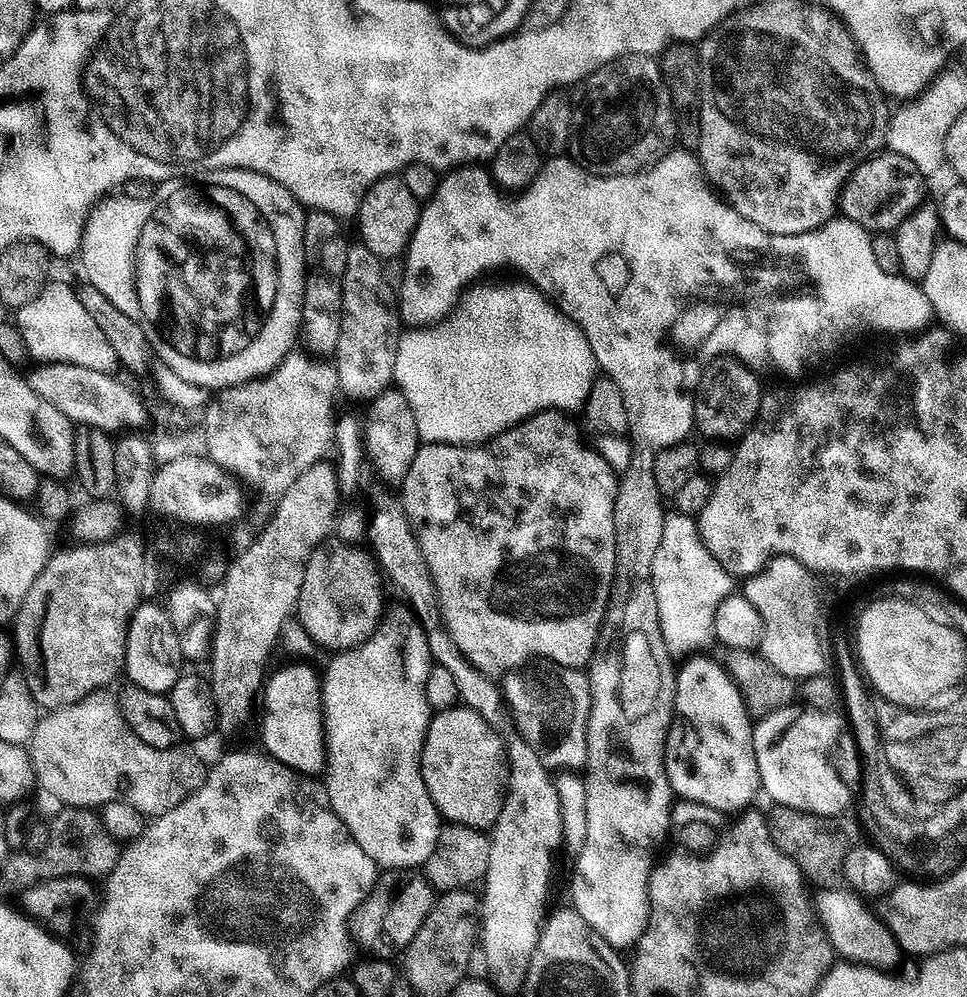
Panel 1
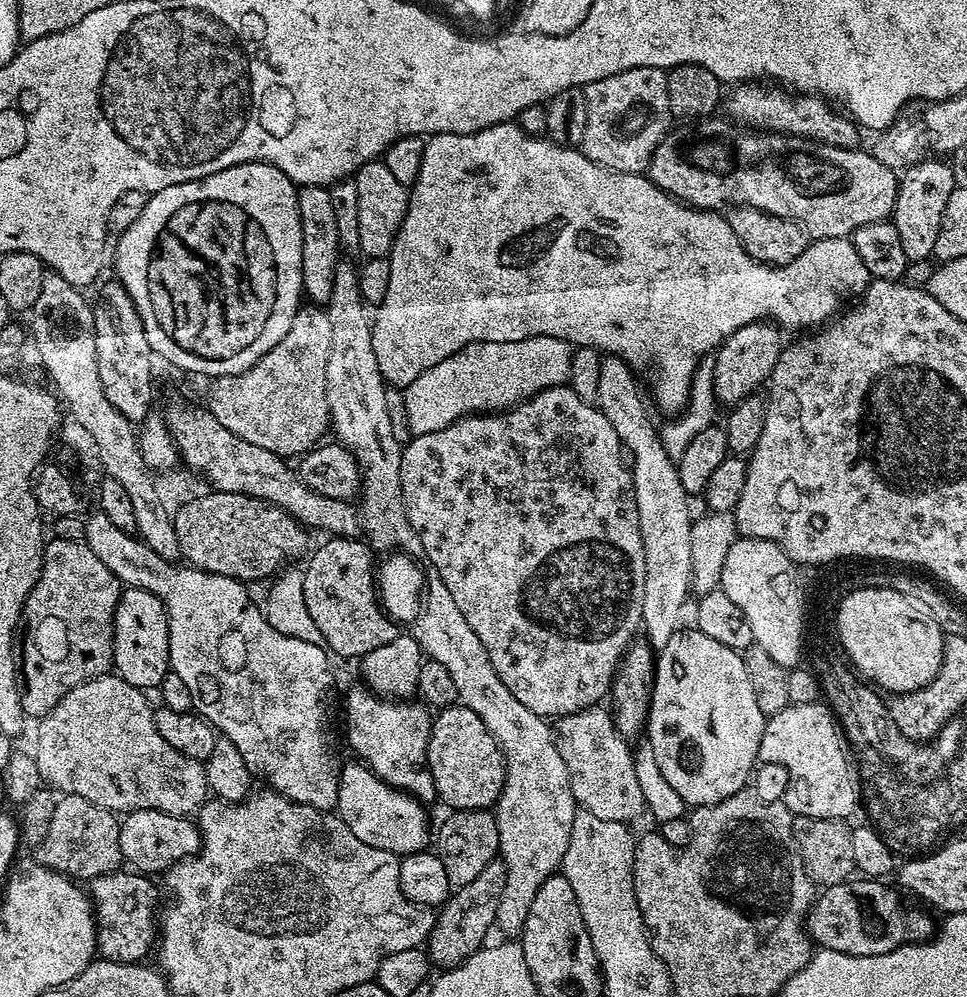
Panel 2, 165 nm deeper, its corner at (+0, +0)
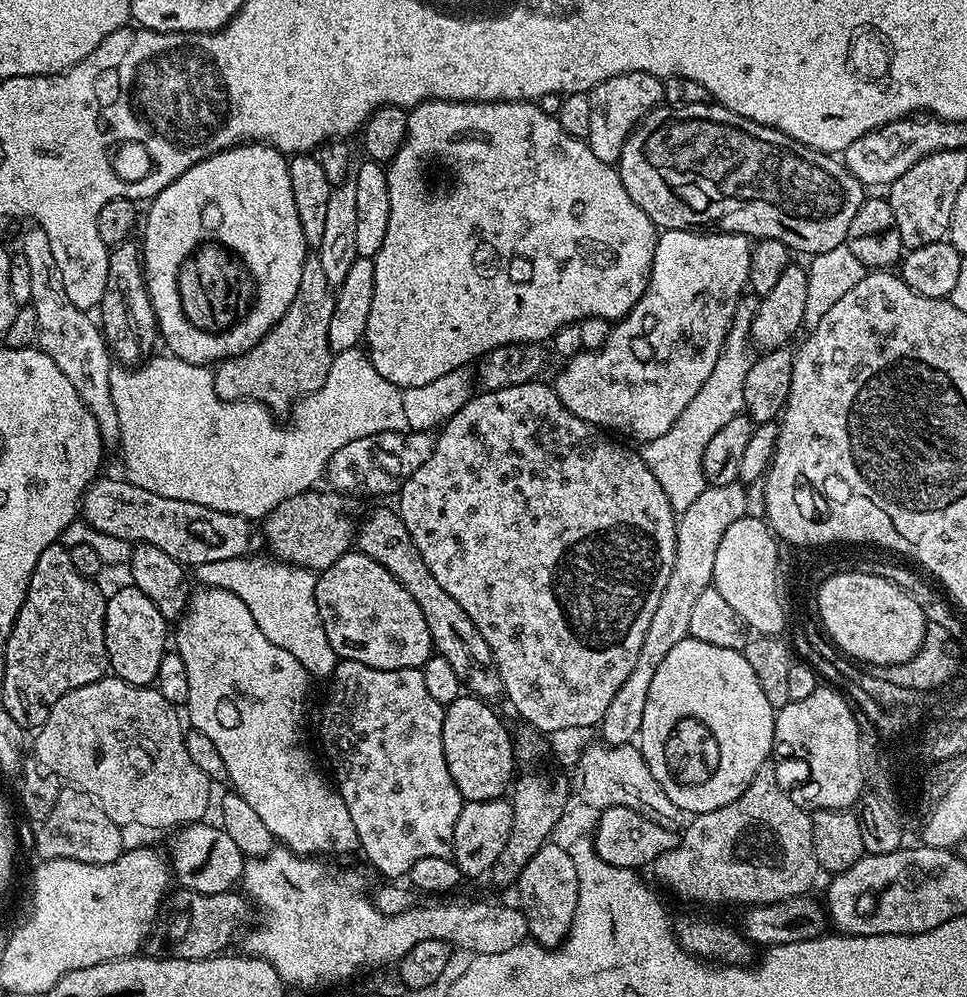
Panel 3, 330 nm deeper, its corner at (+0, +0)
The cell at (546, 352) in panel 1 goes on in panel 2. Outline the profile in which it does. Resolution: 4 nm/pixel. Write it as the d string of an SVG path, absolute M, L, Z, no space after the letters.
M535 336L522 342L467 344L446 362L430 366L403 389L408 430L412 436L442 430L455 420L477 414L499 414L547 388L569 383L573 345L562 338Z

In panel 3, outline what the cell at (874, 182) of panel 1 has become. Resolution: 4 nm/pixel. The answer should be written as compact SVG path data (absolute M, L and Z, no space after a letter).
M691 104L690 106L660 106L645 114L640 125L626 138L622 146L622 154L618 161L618 171L622 178L622 186L626 186L626 194L634 198L634 206L641 208L650 217L652 223L667 230L715 230L718 232L736 232L749 238L763 238L782 242L793 253L808 252L809 257L822 254L843 245L848 238L850 222L854 222L854 214L866 199L865 185L860 183L854 174L835 155L819 152L786 134L782 130L774 130L770 126L762 126L758 122L750 122L750 118L742 118L721 104Z

